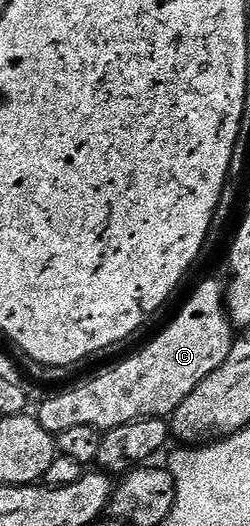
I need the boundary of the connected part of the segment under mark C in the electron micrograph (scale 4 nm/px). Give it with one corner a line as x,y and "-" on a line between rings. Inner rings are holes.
208,279
153,343
146,344
137,355
82,380
77,387
60,389
65,391
50,396
40,411
35,412
36,419
54,437
66,429
74,429
74,425
90,425
103,433
135,419
170,417
194,393
196,386
230,357
233,342
234,328
226,310
225,284

